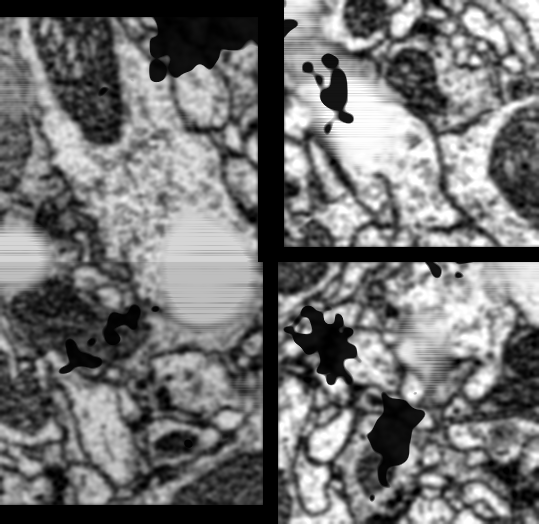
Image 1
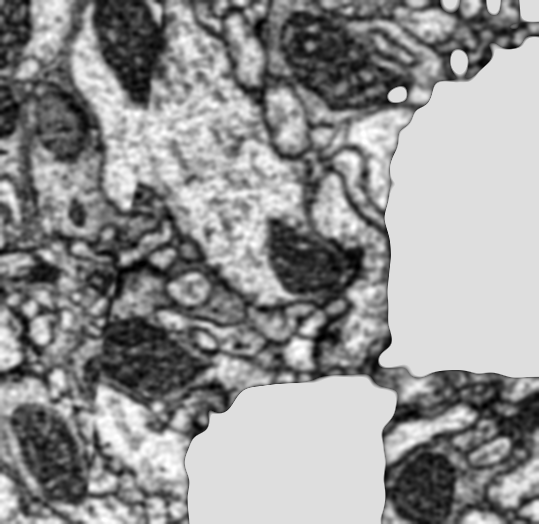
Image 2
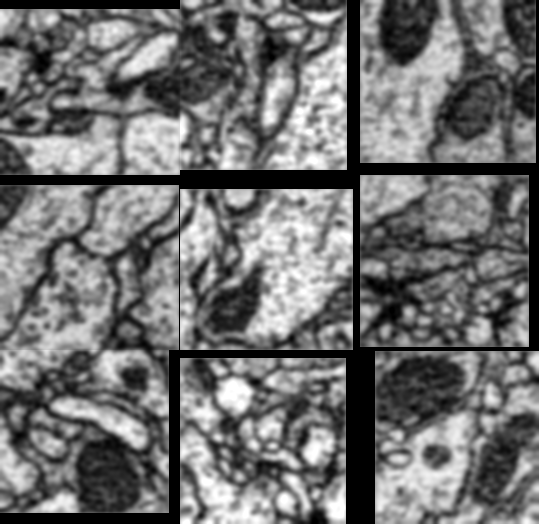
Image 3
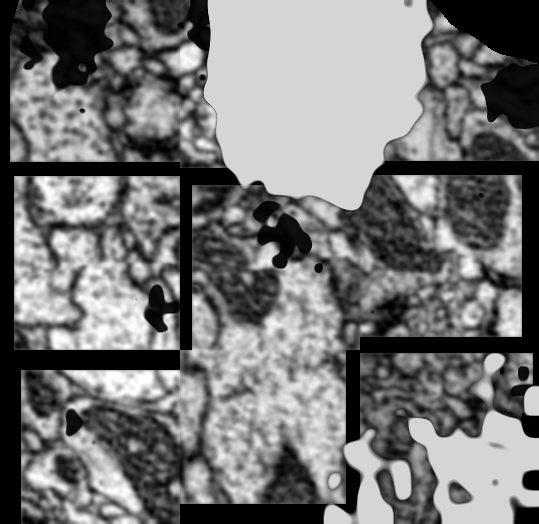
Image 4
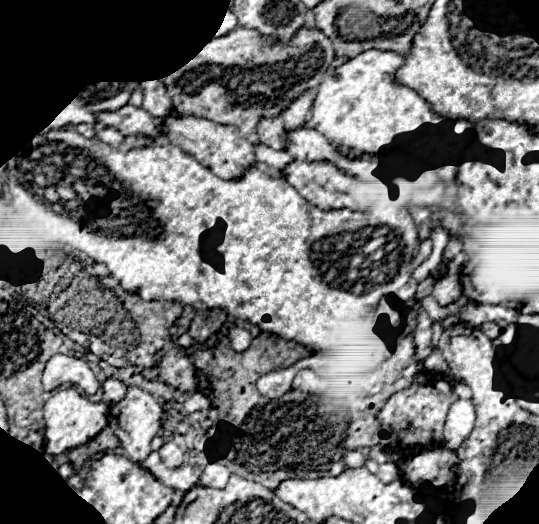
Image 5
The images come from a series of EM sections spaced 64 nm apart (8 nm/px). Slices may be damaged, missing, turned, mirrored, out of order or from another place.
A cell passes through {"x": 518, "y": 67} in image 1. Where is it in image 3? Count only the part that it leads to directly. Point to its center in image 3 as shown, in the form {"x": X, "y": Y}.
{"x": 0, "y": 25}

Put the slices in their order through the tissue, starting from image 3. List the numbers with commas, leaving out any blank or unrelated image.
3, 2, 4, 5, 1

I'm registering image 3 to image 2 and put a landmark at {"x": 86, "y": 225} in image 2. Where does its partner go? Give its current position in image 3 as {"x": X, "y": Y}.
{"x": 438, "y": 225}

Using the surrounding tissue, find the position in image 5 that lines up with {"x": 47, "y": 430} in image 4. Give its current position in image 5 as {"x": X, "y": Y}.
{"x": 325, "y": 12}

